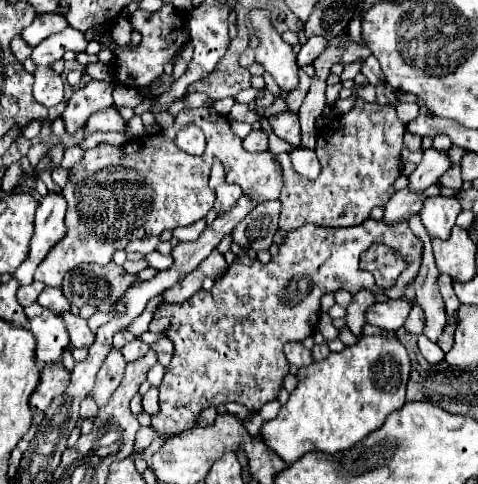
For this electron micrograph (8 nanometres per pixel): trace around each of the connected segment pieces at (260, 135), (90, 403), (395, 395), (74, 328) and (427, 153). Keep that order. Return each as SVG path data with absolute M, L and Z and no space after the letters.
M252 130L244 140L242 140L244 150L248 152L266 152L268 150L268 138L264 130Z
M92 396L84 398L80 406L82 406L82 408L80 408L80 416L82 416L82 418L94 418L94 416L96 416L96 412L98 412L98 404L94 402L94 398L92 398Z
M364 336L354 346L346 346L342 352L330 352L328 358L312 362L310 366L300 368L296 372L298 384L290 392L288 402L280 408L278 416L262 424L260 428L262 440L286 464L296 462L300 456L308 452L336 454L340 450L348 450L352 444L360 442L372 430L378 430L388 414L404 406L406 402L404 390L408 376L410 376L410 358L406 348L396 338L384 340L380 336Z
M68 312L68 314L62 314L62 318L64 318L66 326L68 326L70 346L72 346L72 348L88 348L88 346L92 346L92 342L94 342L94 332L90 330L88 322L86 322L82 316Z
M428 148L424 150L422 162L416 166L416 170L410 174L410 190L426 190L428 186L436 184L440 180L440 176L452 166L448 154L436 150L436 148Z

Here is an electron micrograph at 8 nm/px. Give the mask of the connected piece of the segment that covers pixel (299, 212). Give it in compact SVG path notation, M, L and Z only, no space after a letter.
M358 98L352 110L338 116L318 132L316 154L322 164L322 172L316 180L296 174L290 166L288 154L280 154L280 164L284 168L280 228L290 232L304 224L324 228L362 224L374 206L384 206L396 192L394 180L400 176L404 132L404 124L396 118L394 106L368 104Z

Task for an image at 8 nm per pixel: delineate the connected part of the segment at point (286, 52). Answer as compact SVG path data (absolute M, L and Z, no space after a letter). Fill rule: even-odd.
M254 8L248 12L258 36L256 62L264 66L284 92L292 92L298 84L298 64L292 46L288 46L270 22L270 10Z

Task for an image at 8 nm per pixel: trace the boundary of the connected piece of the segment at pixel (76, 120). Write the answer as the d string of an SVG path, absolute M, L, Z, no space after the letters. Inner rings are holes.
M90 80L84 88L76 90L68 100L68 106L62 114L66 132L76 132L88 120L88 116L100 108L112 106L112 86L110 82Z

